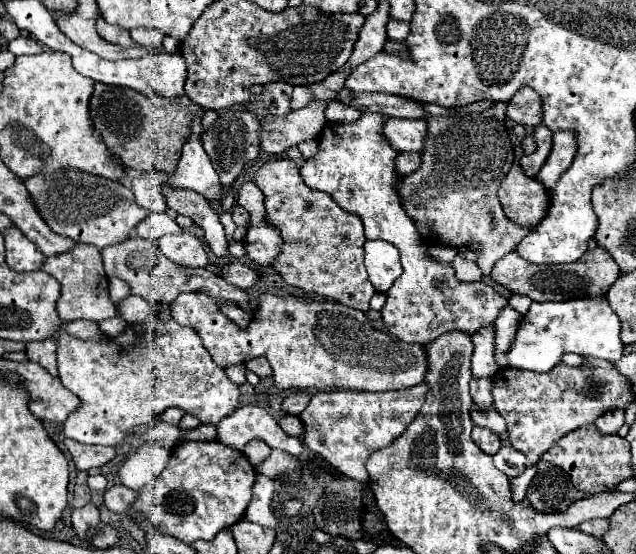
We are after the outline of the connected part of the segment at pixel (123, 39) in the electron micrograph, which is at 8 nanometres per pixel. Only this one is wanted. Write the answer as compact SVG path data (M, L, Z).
M102 17L98 19L96 29L98 29L98 33L100 33L106 41L110 41L110 43L114 43L114 45L120 45L120 47L140 47L140 45L136 45L136 43L130 39L130 33L128 33L126 29L122 29L122 27L112 27L112 25L108 25Z

